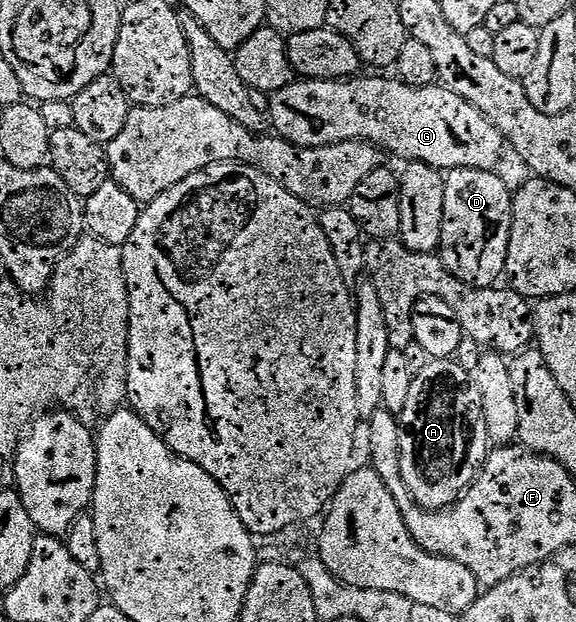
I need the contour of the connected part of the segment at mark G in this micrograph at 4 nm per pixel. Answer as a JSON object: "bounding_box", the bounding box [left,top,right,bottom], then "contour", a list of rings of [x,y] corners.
{"bounding_box":[269,76,505,172],"contour":[[[356,76],[354,78],[317,78],[314,80],[293,80],[285,88],[281,88],[273,95],[270,95],[271,112],[269,110],[269,122],[273,127],[274,133],[280,138],[284,138],[286,142],[292,142],[294,146],[332,146],[333,144],[341,144],[342,142],[371,142],[380,150],[388,155],[396,154],[397,157],[403,158],[404,163],[424,162],[431,165],[435,170],[446,172],[448,170],[460,170],[461,168],[473,168],[474,170],[494,170],[499,158],[503,155],[505,143],[501,132],[497,132],[497,128],[493,128],[493,124],[489,124],[489,120],[485,116],[481,116],[481,112],[477,112],[477,108],[473,108],[473,104],[469,104],[469,100],[461,100],[461,96],[457,96],[457,92],[449,92],[441,84],[426,86],[425,88],[413,88],[409,84],[399,81],[398,77],[391,78],[363,78],[364,76]]]}

